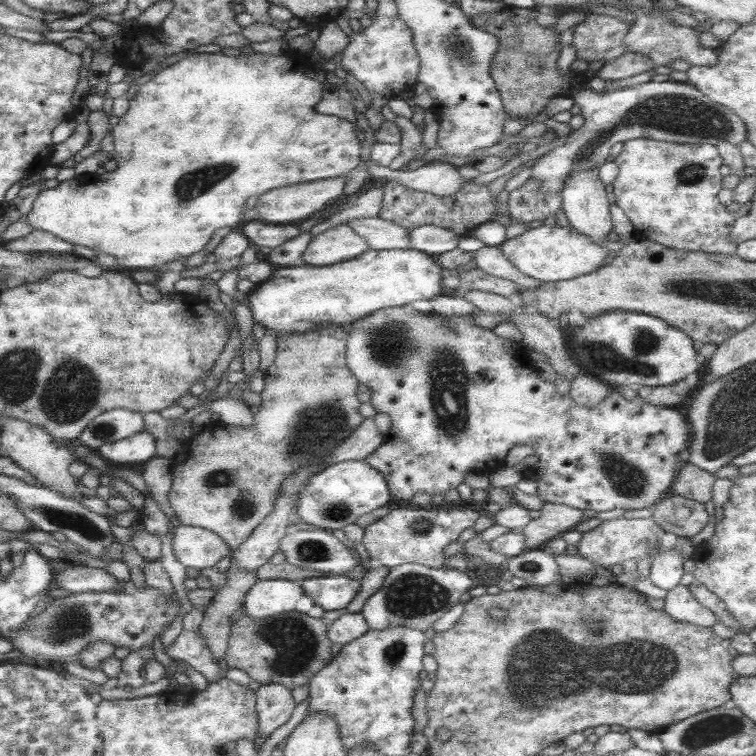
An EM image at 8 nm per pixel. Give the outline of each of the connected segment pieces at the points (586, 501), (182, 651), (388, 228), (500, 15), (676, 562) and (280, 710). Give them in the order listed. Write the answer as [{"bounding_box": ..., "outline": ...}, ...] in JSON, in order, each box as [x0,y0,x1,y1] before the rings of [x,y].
[{"bounding_box":[345,304,691,512],"outline":[[[412,304],[399,306],[397,308],[385,308],[383,310],[375,310],[359,320],[353,320],[351,324],[346,326],[349,336],[345,342],[345,363],[349,373],[359,385],[364,385],[370,391],[370,399],[368,403],[379,414],[387,414],[391,419],[391,426],[387,434],[382,436],[381,445],[374,452],[366,456],[365,461],[372,466],[387,483],[387,488],[391,499],[409,500],[416,492],[425,492],[429,496],[434,494],[444,494],[445,490],[455,488],[458,484],[463,483],[464,474],[479,473],[488,475],[494,471],[496,467],[503,466],[505,455],[511,448],[517,445],[528,445],[533,448],[533,454],[537,456],[537,488],[534,493],[544,503],[562,504],[569,508],[579,510],[591,509],[595,512],[605,512],[612,508],[623,508],[624,510],[639,510],[639,508],[652,508],[662,498],[671,494],[670,484],[673,482],[677,468],[681,466],[678,460],[681,459],[681,452],[685,455],[686,447],[689,446],[691,440],[691,427],[686,417],[681,415],[677,410],[651,406],[651,404],[636,404],[631,400],[627,400],[620,394],[618,389],[610,390],[608,395],[591,408],[585,408],[579,404],[574,404],[574,400],[567,395],[559,395],[553,387],[553,383],[543,381],[535,372],[525,367],[525,359],[528,351],[525,350],[522,342],[511,342],[495,336],[492,330],[487,328],[477,328],[471,324],[471,315],[469,316],[423,316],[421,312],[417,312]]]},{"bounding_box":[162,629,222,683],"outline":[[[198,629],[195,631],[182,630],[179,636],[173,639],[172,644],[162,651],[169,658],[186,664],[189,670],[197,671],[208,683],[221,680],[222,674],[217,660],[205,648]]]},{"bounding_box":[344,218,411,250],"outline":[[[354,218],[344,222],[371,250],[411,249],[408,230],[382,218]]]},{"bounding_box":[470,7,588,119],"outline":[[[503,7],[494,13],[479,13],[470,16],[473,26],[487,31],[498,40],[498,51],[492,56],[489,74],[493,79],[497,96],[503,110],[510,119],[533,117],[544,110],[551,99],[571,96],[587,87],[588,80],[583,72],[574,71],[570,66],[562,75],[555,65],[560,46],[559,33],[552,28],[537,24],[537,10]]]},{"bounding_box":[648,546,683,590],"outline":[[[674,546],[662,548],[653,554],[653,560],[650,561],[648,580],[651,584],[671,590],[673,585],[679,584],[683,572],[683,558],[681,552],[676,551]]]},{"bounding_box":[254,684,294,740],"outline":[[[281,684],[259,685],[254,691],[254,707],[257,717],[259,740],[265,738],[279,728],[291,716],[294,703],[290,690]]]}]

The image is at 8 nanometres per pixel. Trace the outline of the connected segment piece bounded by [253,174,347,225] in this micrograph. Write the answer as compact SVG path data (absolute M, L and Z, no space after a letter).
M340 174L331 178L314 180L311 182L297 183L296 185L285 185L268 190L260 194L257 205L253 209L258 214L258 220L273 225L294 224L307 218L309 214L317 210L326 209L340 194L343 193L343 186L347 182L347 175Z

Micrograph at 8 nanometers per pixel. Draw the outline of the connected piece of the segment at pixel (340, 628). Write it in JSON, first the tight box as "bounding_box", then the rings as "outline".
{"bounding_box":[326,612,368,646],"outline":[[[347,612],[341,613],[337,619],[327,623],[326,637],[331,644],[343,646],[367,631],[368,626],[360,612]]]}

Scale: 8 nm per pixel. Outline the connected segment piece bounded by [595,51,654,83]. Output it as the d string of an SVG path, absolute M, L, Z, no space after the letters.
M625 51L620 57L607 61L599 70L597 77L607 79L607 83L627 76L635 76L653 68L653 63L647 56Z

